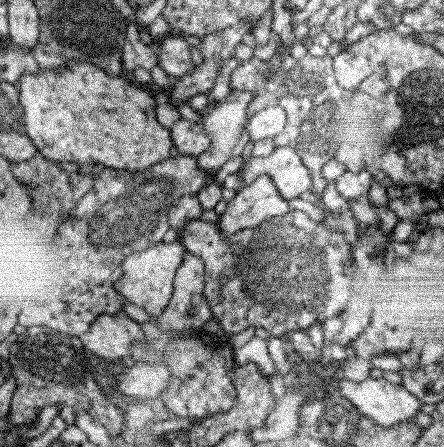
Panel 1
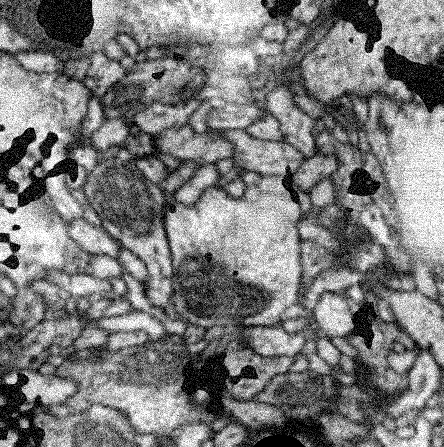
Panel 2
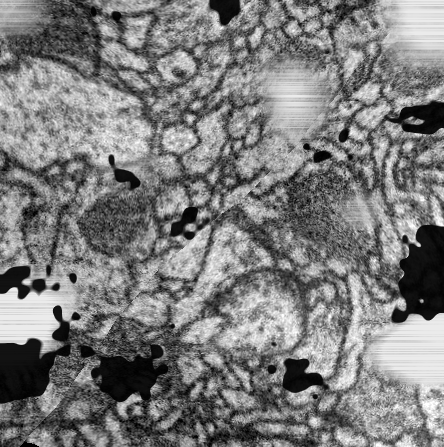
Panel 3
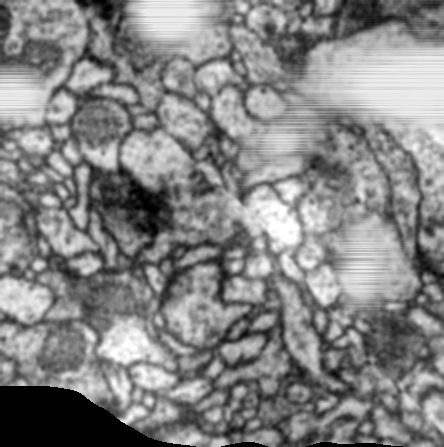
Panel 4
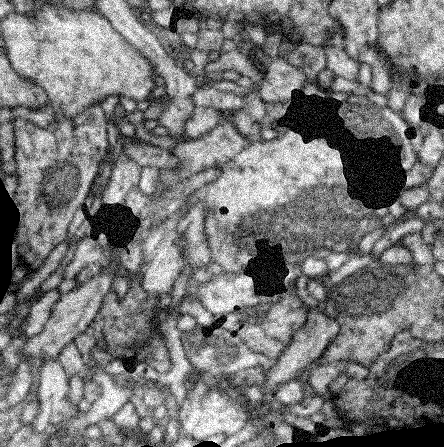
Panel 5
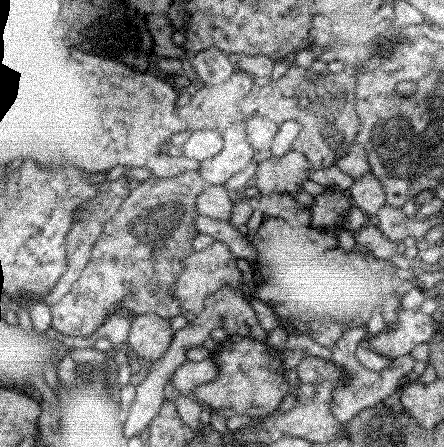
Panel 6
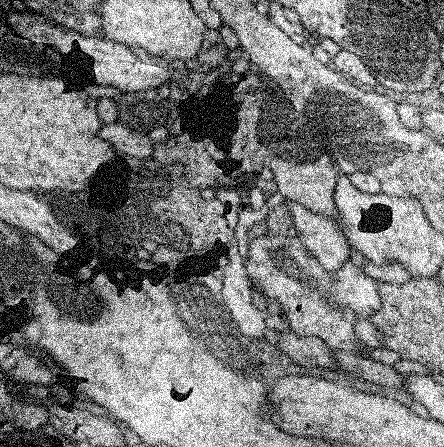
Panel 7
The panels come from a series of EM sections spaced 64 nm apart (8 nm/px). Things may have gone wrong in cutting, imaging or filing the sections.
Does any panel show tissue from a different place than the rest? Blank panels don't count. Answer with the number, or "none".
7

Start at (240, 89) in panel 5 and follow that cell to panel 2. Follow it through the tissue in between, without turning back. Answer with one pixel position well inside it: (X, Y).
(195, 121)

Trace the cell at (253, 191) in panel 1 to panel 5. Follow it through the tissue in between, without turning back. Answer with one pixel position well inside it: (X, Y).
(309, 196)

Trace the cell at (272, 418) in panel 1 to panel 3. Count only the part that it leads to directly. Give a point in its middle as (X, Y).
(370, 320)

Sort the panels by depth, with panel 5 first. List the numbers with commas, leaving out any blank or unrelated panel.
5, 2, 4, 6, 3, 1

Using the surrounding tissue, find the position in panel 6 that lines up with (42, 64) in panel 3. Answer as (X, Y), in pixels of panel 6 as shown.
(103, 69)

